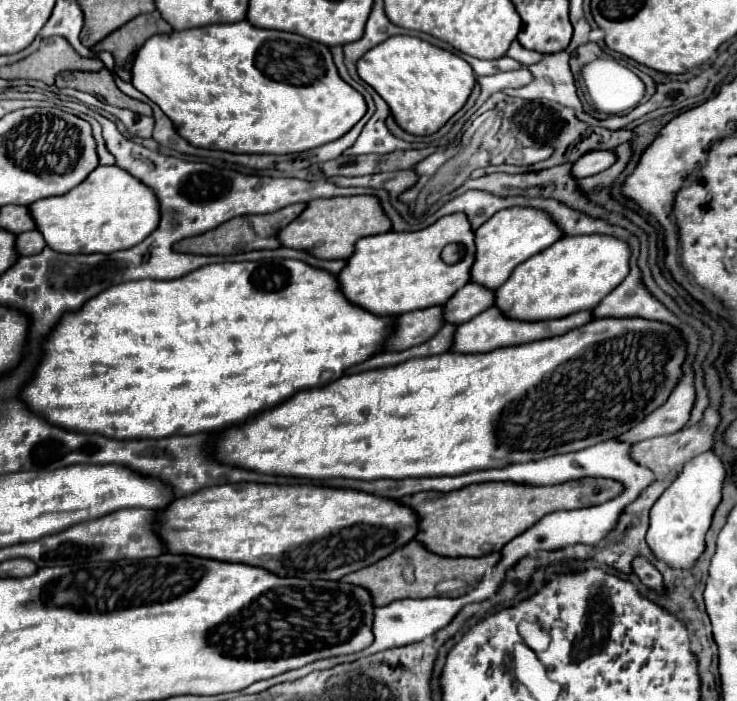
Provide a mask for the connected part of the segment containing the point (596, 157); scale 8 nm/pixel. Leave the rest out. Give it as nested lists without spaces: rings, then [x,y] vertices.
[[[596,150],[596,152],[590,152],[590,154],[584,154],[578,162],[574,162],[572,166],[572,174],[574,178],[586,178],[586,176],[594,176],[602,170],[606,170],[610,164],[616,162],[616,154],[614,150]]]

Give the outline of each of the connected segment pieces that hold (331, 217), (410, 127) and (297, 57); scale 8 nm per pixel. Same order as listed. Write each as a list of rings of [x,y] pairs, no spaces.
[[[338,196],[338,198],[324,198],[308,202],[306,210],[290,222],[284,230],[280,230],[280,242],[288,248],[308,250],[316,258],[324,260],[348,260],[354,254],[354,246],[360,238],[390,232],[392,222],[382,210],[378,196]]]
[[[392,36],[386,42],[368,50],[358,60],[358,74],[386,100],[398,126],[408,134],[416,134],[416,136],[428,136],[438,132],[466,104],[476,82],[470,64],[464,62],[460,56],[446,52],[438,46],[432,46],[430,42],[424,42],[414,36]]]
[[[248,20],[232,22],[232,24],[210,24],[210,26],[200,26],[200,28],[190,28],[182,32],[170,32],[170,34],[156,34],[154,38],[148,38],[144,46],[138,50],[134,66],[132,66],[132,84],[136,90],[146,94],[154,104],[160,106],[160,110],[174,122],[174,128],[178,134],[188,140],[192,146],[198,148],[212,148],[212,150],[226,150],[226,152],[236,152],[236,154],[292,154],[292,152],[304,152],[310,148],[316,148],[320,144],[326,144],[334,138],[340,138],[346,134],[364,114],[366,114],[366,102],[360,92],[356,92],[350,84],[346,84],[334,62],[328,46],[308,40],[300,34],[292,32],[282,32],[282,30],[266,30],[266,28],[256,28]]]

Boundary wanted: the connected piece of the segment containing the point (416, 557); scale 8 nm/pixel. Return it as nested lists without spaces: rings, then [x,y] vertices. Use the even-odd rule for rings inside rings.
[[[412,540],[410,544],[406,544],[404,548],[398,548],[394,554],[390,554],[388,558],[382,558],[374,566],[368,566],[366,570],[358,570],[354,574],[346,574],[346,578],[342,578],[342,582],[368,588],[374,598],[374,606],[386,606],[394,600],[402,600],[402,598],[430,598],[430,596],[458,598],[458,596],[466,594],[466,588],[478,584],[484,578],[484,574],[500,562],[500,556],[502,554],[494,552],[494,554],[486,554],[480,558],[450,558],[450,556],[434,554],[426,546],[422,546],[422,542]],[[446,580],[456,580],[458,588],[448,590],[448,592],[442,592],[442,590],[438,592],[436,584],[446,582]]]

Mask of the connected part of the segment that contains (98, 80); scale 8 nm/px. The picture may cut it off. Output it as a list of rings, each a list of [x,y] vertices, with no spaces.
[[[102,68],[98,72],[80,72],[80,70],[68,70],[58,74],[56,78],[56,86],[58,88],[76,88],[82,92],[88,92],[96,98],[102,98],[102,102],[110,104],[110,106],[118,106],[118,108],[128,108],[136,114],[144,114],[144,116],[152,116],[152,108],[140,100],[134,100],[126,94],[122,94],[118,90],[118,86],[114,84],[112,74]]]

